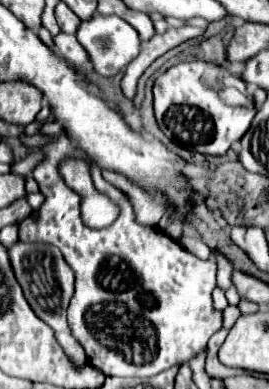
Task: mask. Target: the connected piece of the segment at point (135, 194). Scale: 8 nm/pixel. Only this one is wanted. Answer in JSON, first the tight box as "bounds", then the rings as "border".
{"bounds":[103,170,163,226],"border":[[[105,170],[103,178],[129,196],[133,212],[139,218],[137,224],[141,224],[141,226],[157,226],[157,222],[163,216],[163,208],[159,204],[153,204],[153,196],[149,196],[149,192],[141,192],[141,188],[137,188],[135,184],[131,184],[129,180],[125,180],[125,176],[121,176],[117,172]]]}

